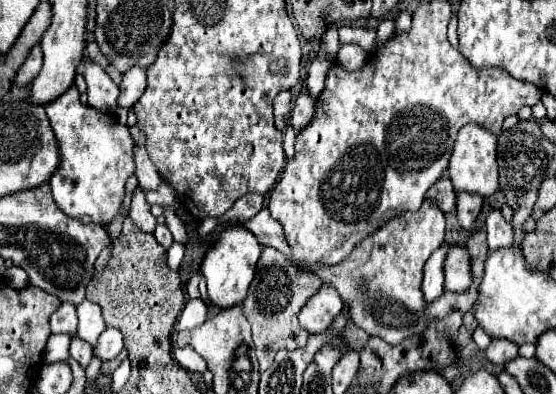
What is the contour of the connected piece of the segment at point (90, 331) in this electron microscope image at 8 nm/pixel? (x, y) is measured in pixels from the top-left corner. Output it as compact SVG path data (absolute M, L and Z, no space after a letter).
M85 299L81 305L77 305L77 319L79 319L77 335L83 341L95 345L97 337L105 331L105 321L103 321L99 305Z

